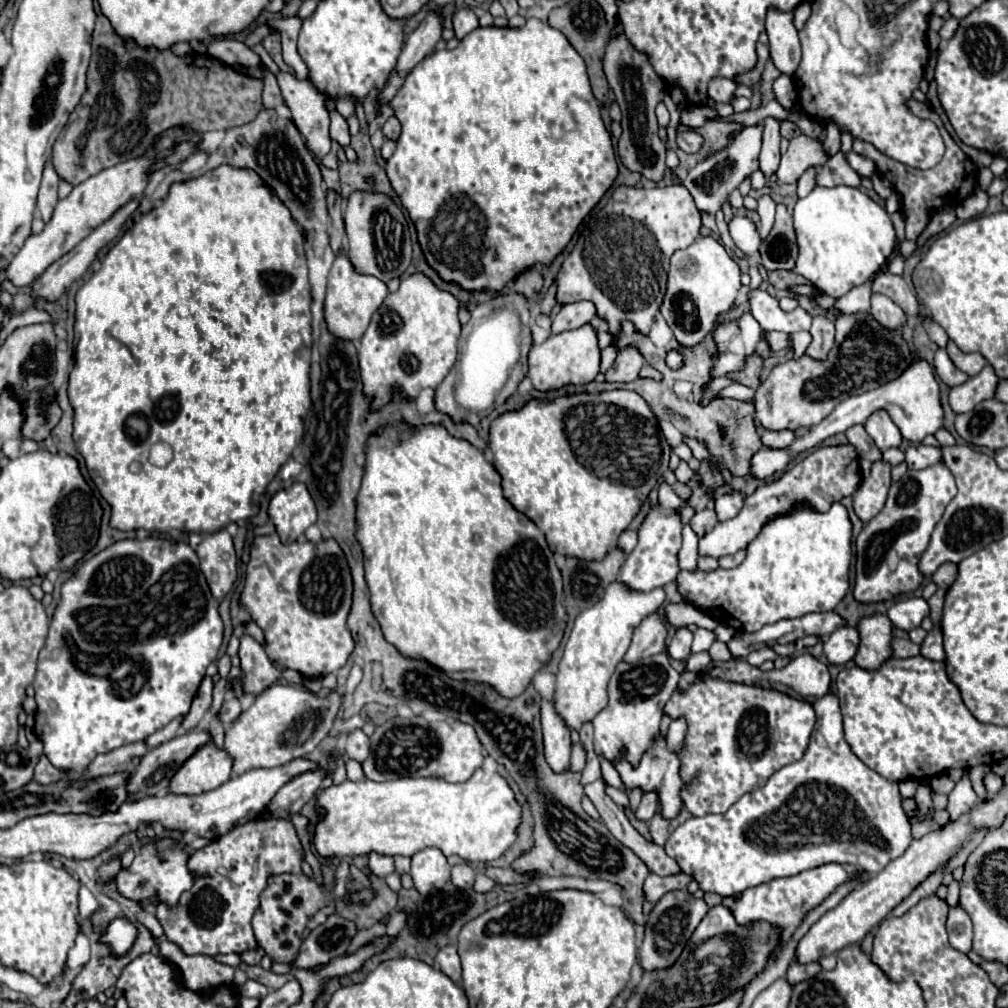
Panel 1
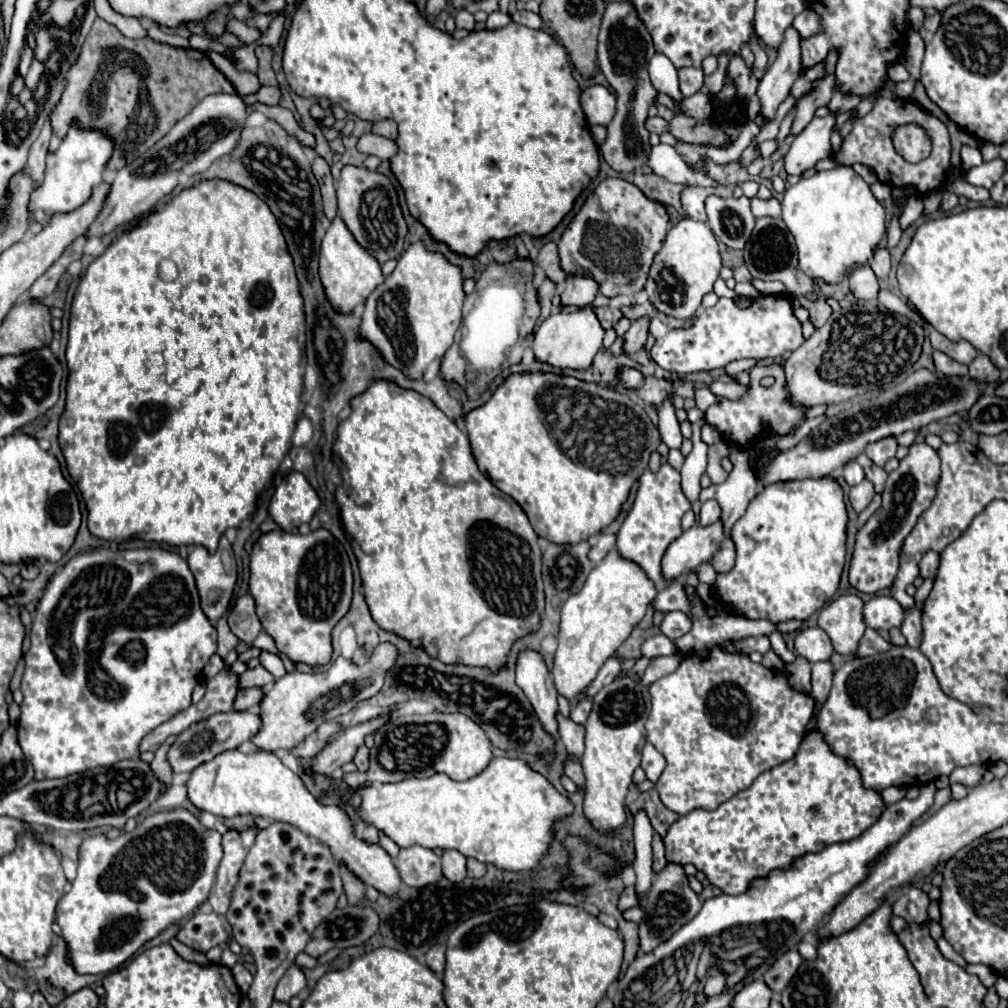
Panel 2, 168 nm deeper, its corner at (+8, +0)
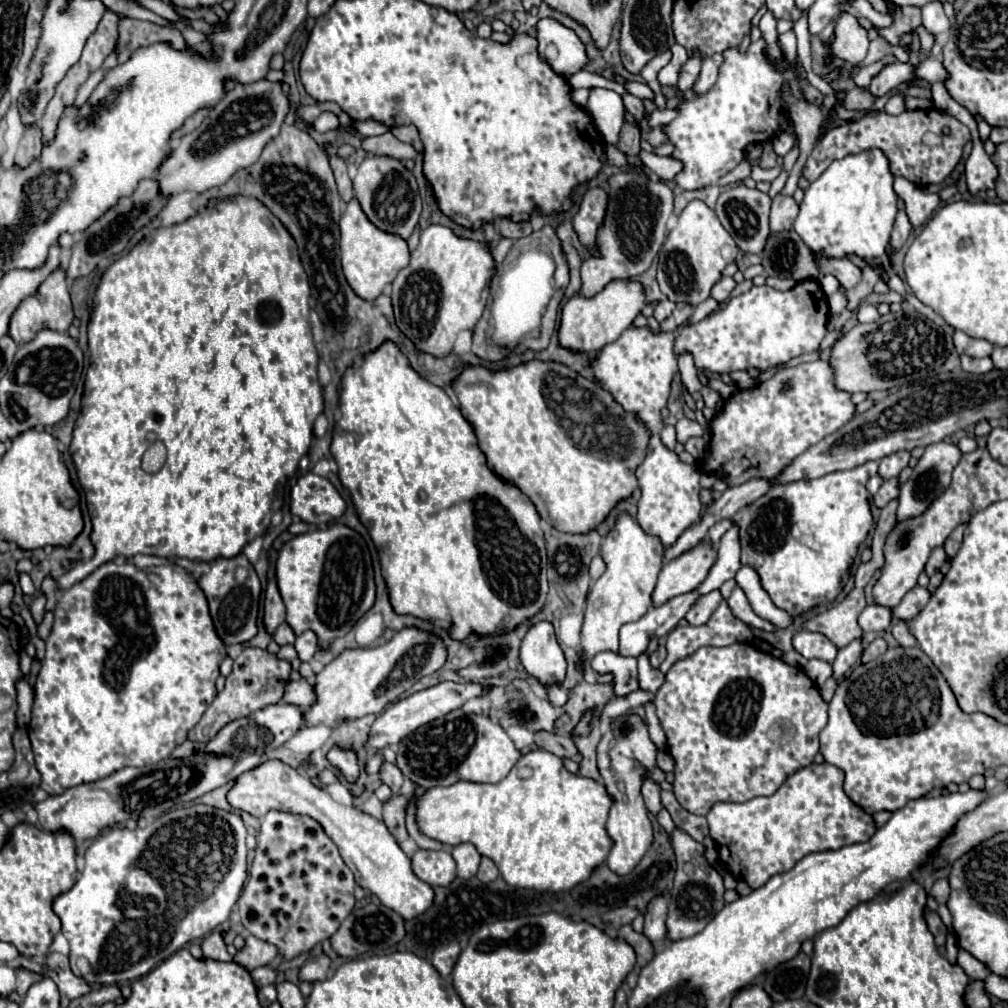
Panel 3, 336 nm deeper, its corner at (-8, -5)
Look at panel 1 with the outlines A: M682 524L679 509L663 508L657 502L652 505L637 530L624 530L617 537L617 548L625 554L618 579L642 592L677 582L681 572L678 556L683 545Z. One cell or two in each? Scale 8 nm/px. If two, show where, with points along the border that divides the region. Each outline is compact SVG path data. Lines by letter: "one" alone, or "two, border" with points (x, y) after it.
A: two, border (637, 530), (636, 543), (626, 556)

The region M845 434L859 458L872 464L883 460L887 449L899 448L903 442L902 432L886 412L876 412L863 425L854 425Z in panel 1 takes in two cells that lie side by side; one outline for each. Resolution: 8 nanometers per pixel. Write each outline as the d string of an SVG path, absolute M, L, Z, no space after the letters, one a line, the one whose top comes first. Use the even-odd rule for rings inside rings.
M876 412L863 423L863 426L868 436L872 438L873 444L876 444L876 448L881 452L902 445L902 432L886 412Z
M854 425L845 431L845 434L848 444L854 447L859 458L871 461L872 464L883 460L883 452L876 448L876 444L873 444L872 438L868 436L863 425Z

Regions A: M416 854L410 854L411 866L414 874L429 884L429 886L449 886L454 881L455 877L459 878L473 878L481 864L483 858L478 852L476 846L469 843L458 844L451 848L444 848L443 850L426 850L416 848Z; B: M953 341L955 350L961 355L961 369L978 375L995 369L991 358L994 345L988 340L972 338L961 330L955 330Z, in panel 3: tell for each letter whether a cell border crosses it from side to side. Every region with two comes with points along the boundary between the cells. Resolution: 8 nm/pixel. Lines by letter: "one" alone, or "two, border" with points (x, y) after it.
A: two, border (448, 848), (455, 862), (455, 873), (457, 876)
B: two, border (961, 355), (970, 355), (972, 357), (990, 356)

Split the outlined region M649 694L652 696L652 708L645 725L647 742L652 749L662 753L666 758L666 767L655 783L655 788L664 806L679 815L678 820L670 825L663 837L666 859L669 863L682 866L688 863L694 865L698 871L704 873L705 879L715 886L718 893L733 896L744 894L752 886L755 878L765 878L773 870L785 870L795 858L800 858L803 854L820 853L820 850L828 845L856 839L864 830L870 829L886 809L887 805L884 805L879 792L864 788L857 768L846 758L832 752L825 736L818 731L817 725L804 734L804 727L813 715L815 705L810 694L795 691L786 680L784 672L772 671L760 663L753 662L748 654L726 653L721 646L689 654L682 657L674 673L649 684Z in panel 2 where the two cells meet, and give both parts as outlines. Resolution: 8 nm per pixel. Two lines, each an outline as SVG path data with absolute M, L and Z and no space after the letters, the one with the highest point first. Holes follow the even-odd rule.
M721 646L682 657L682 661L674 673L665 675L665 677L658 679L658 681L649 684L649 694L652 696L652 708L645 725L647 742L652 749L662 753L664 758L666 758L666 767L662 775L660 775L658 782L655 783L655 788L664 806L679 816L687 815L687 813L694 811L694 809L705 809L707 811L717 809L719 805L731 799L736 793L740 793L740 791L744 791L744 789L752 786L758 775L792 759L803 739L804 727L806 727L810 716L813 715L815 705L814 701L810 698L810 694L795 691L791 688L784 672L772 671L772 669L768 669L760 663L753 662L749 659L748 654L740 652L734 654L726 653Z
M814 725L808 733L803 735L798 750L796 750L792 759L780 765L776 765L776 767L772 767L769 771L764 771L764 773L758 775L754 783L752 783L752 786L748 787L748 789L736 793L731 799L728 799L728 801L725 801L725 803L722 803L722 805L719 805L717 809L713 809L712 811L694 809L694 811L687 813L687 815L679 816L678 820L670 825L668 832L665 837L663 837L665 856L669 863L677 863L682 866L688 863L694 865L698 871L704 873L705 879L708 879L708 881L715 886L718 893L738 896L749 890L755 878L765 878L765 876L772 873L773 870L785 870L786 867L790 867L790 863L792 863L795 858L800 858L803 854L820 853L820 850L828 847L828 845L847 842L856 839L856 837L860 837L864 830L870 829L870 827L880 819L884 809L886 809L887 805L884 805L884 801L882 801L882 797L880 796L880 793L875 789L864 788L864 784L861 782L860 772L857 772L857 768L846 758L837 756L836 753L833 753L832 749L828 746L828 742L825 740L825 736L818 731L817 725Z

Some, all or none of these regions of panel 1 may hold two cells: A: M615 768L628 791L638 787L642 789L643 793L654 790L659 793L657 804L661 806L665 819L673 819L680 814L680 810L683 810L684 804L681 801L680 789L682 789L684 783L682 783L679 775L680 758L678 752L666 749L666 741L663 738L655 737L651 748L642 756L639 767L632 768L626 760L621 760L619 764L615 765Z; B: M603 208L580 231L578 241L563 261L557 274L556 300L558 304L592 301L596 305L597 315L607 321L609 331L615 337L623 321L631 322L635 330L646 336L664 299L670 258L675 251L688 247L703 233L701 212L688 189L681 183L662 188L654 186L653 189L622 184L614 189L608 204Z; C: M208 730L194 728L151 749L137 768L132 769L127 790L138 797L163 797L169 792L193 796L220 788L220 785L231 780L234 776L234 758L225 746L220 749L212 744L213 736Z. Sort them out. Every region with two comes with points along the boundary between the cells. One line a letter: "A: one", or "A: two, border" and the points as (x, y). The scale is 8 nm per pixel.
A: one
B: one
C: two, border (211, 744), (208, 743), (201, 747), (174, 774), (170, 780), (169, 791)

